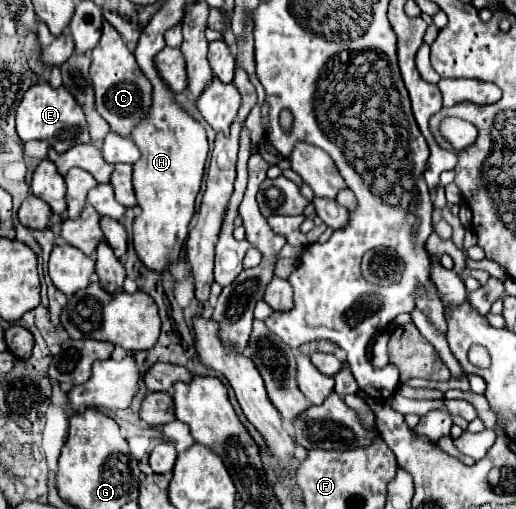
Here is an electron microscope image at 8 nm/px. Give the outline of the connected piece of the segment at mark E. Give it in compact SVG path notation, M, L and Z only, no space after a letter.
M39 81L27 89L17 107L17 133L23 143L33 139L47 141L57 153L65 153L69 147L89 143L87 121L81 107L65 87L53 89L47 81Z

